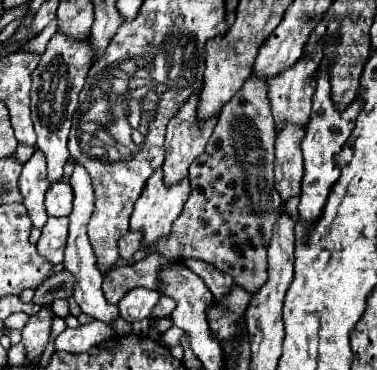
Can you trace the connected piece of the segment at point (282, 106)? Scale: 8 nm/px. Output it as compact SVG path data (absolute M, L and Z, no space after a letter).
M317 46L315 50L311 50L311 54L307 54L307 58L301 56L295 62L295 66L289 66L287 70L283 70L283 74L277 74L275 78L267 80L269 82L269 100L271 100L277 130L289 122L293 122L297 126L307 126L309 116L311 116L311 98L315 92L315 70L319 68L321 60L323 60L323 48Z

